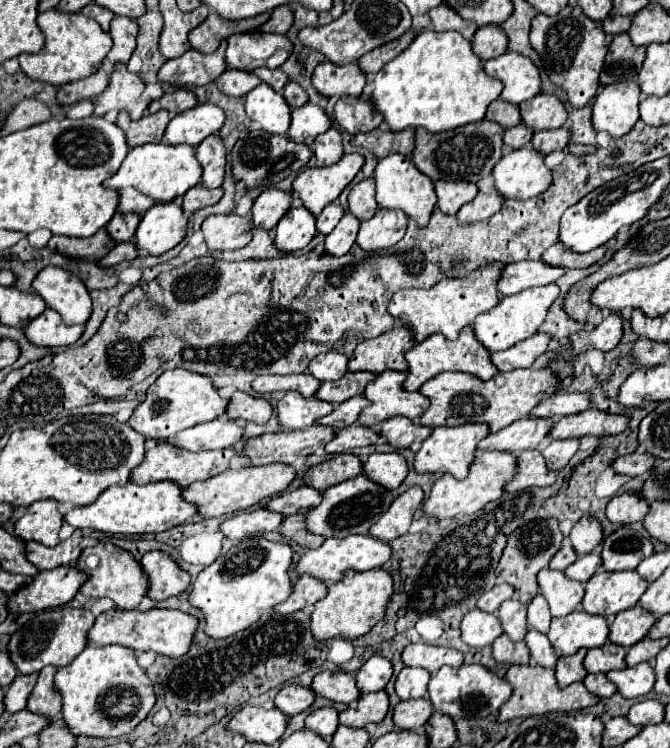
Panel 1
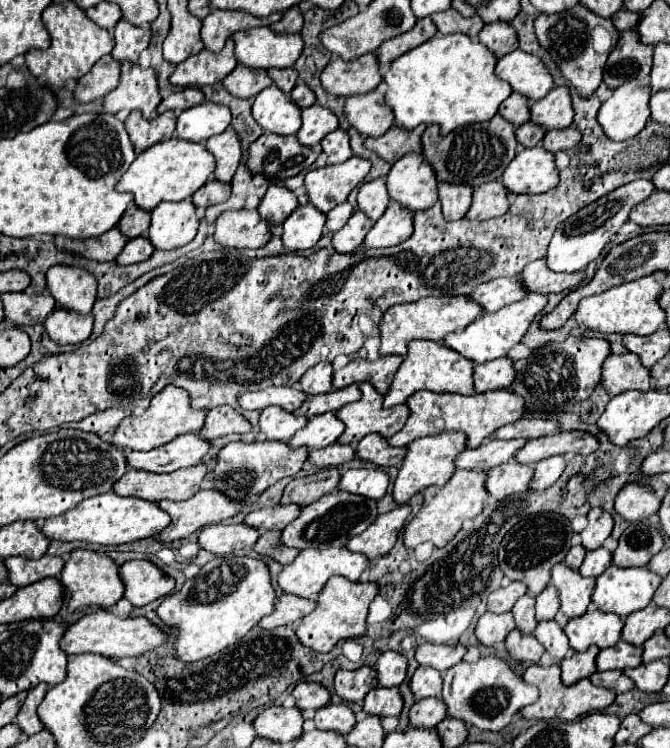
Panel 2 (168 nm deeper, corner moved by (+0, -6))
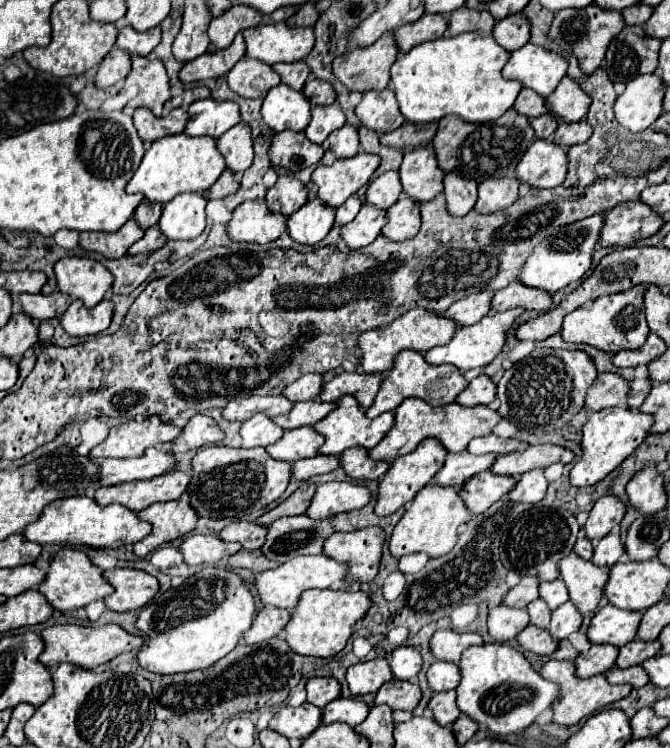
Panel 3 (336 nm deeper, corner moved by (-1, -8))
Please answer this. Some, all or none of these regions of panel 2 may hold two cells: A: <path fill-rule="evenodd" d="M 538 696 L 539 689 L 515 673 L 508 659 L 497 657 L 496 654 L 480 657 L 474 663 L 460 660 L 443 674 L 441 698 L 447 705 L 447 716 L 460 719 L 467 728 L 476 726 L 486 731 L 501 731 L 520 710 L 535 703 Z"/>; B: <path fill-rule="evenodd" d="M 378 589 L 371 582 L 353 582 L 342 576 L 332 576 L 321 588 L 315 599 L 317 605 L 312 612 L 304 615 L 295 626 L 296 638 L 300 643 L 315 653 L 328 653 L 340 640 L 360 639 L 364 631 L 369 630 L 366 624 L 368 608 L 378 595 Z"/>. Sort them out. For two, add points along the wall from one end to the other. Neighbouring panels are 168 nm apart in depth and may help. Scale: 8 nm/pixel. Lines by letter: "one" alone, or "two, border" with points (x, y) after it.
A: one
B: one

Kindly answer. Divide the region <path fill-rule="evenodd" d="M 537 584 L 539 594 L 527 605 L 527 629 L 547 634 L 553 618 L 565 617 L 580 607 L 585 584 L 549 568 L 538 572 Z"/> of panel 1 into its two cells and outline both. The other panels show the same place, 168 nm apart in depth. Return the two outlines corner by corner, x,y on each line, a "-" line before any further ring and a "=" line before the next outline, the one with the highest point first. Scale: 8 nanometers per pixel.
543,568
538,572
537,584
539,594
549,605
552,618
565,617
580,607
584,598
585,584
568,579
559,570
=
541,594
536,595
527,605
527,629
547,634
550,628
552,615
549,605

